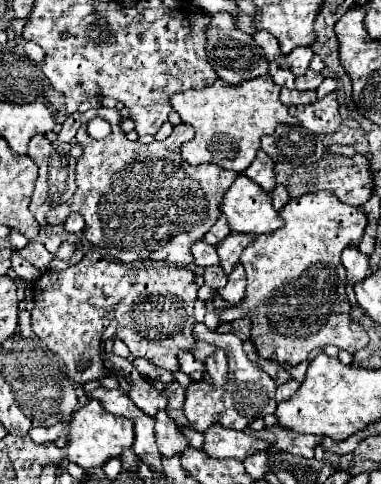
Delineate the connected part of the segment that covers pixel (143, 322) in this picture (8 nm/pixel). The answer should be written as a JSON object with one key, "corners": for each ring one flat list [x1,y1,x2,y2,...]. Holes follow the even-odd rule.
{"corners":[[92,250,84,256,84,260,76,266,70,266,62,272,44,272,32,282,34,292,34,308,32,308,32,330,34,334,46,342,46,346,56,352,66,368,66,373,76,384,86,384,98,380,107,372,101,357,102,328,108,328,110,322,116,322,116,338,120,338,132,356,144,356,158,368,166,368,170,372,178,372,178,354,192,352,196,338,192,330,196,326,194,320,194,302,198,296,198,286,194,282,196,274,186,268,176,266,146,266,146,268,130,268,128,264,106,260,100,252],[81,358,89,360,84,372,78,372,77,362]]}

